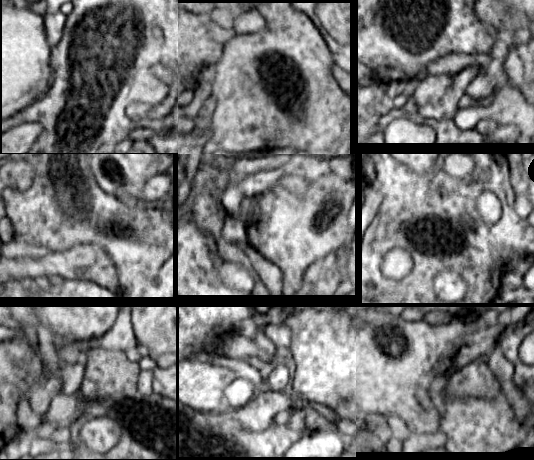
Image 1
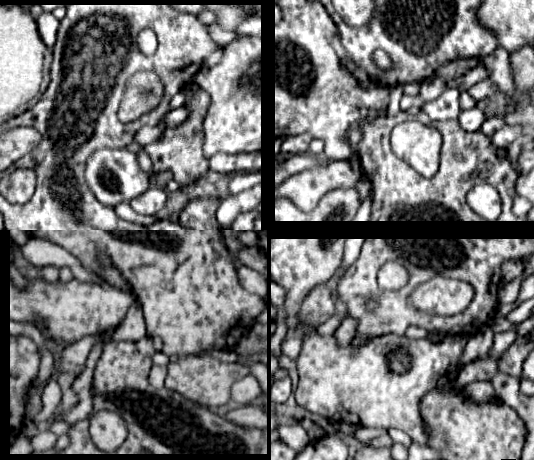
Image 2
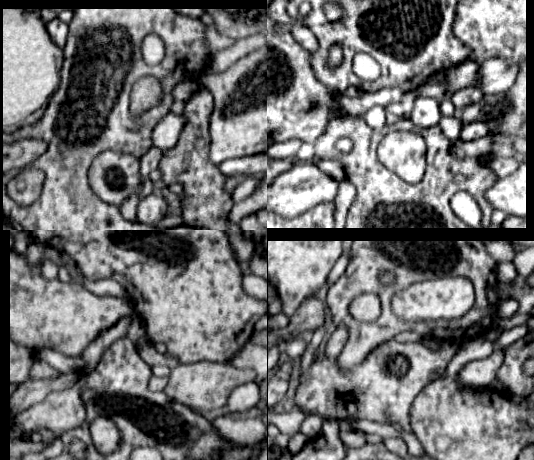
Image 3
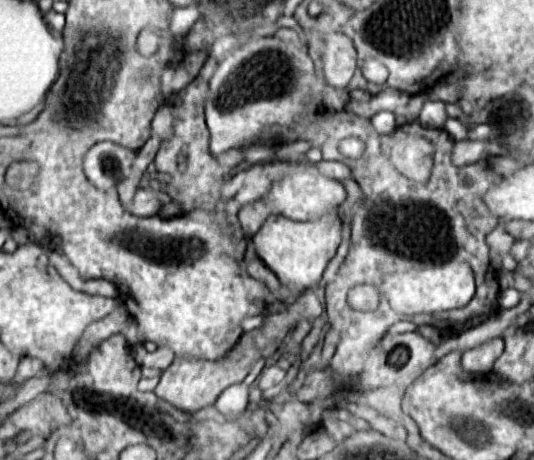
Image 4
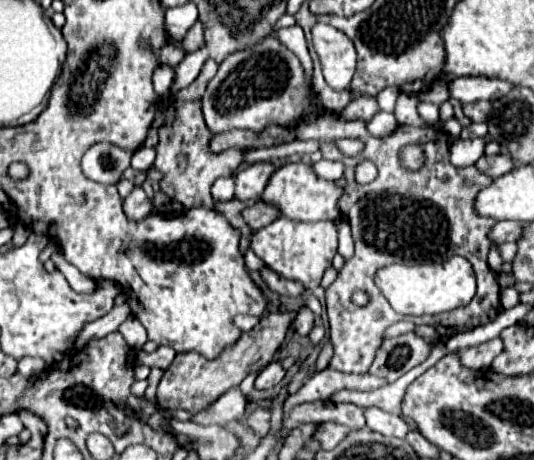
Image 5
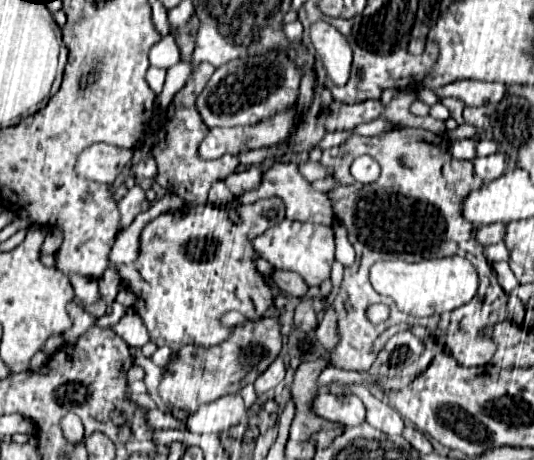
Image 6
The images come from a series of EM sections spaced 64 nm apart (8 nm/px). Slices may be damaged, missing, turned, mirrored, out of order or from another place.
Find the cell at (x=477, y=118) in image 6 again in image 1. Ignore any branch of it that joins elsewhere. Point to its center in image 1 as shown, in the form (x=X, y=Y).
(x=483, y=86)

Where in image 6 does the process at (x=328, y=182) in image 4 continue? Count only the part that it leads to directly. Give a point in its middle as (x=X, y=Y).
(x=283, y=180)

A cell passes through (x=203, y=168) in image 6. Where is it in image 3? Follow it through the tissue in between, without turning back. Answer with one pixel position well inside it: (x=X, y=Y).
(x=206, y=205)

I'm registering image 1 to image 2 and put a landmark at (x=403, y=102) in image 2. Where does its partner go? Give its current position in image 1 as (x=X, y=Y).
(x=397, y=100)

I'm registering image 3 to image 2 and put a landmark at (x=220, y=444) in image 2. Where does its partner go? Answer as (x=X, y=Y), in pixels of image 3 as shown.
(x=220, y=451)

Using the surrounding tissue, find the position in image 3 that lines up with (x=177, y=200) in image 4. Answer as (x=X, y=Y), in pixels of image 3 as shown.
(x=180, y=209)

